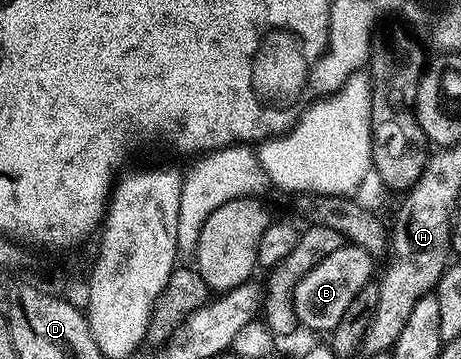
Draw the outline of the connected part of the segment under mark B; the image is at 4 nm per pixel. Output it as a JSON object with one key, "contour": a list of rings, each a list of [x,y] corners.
{"contour":[[[350,244],[340,247],[325,258],[315,270],[311,270],[310,274],[300,280],[299,286],[293,291],[293,305],[298,323],[317,332],[332,333],[359,290],[372,281],[373,260],[372,253],[365,248]]]}

